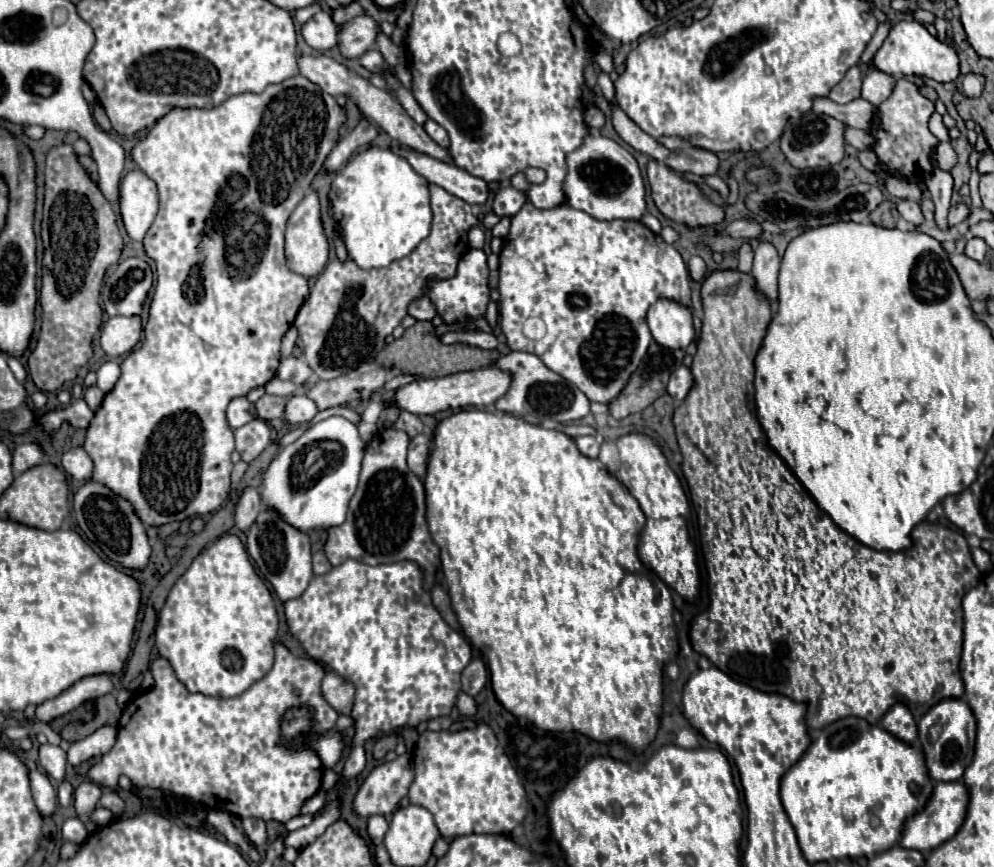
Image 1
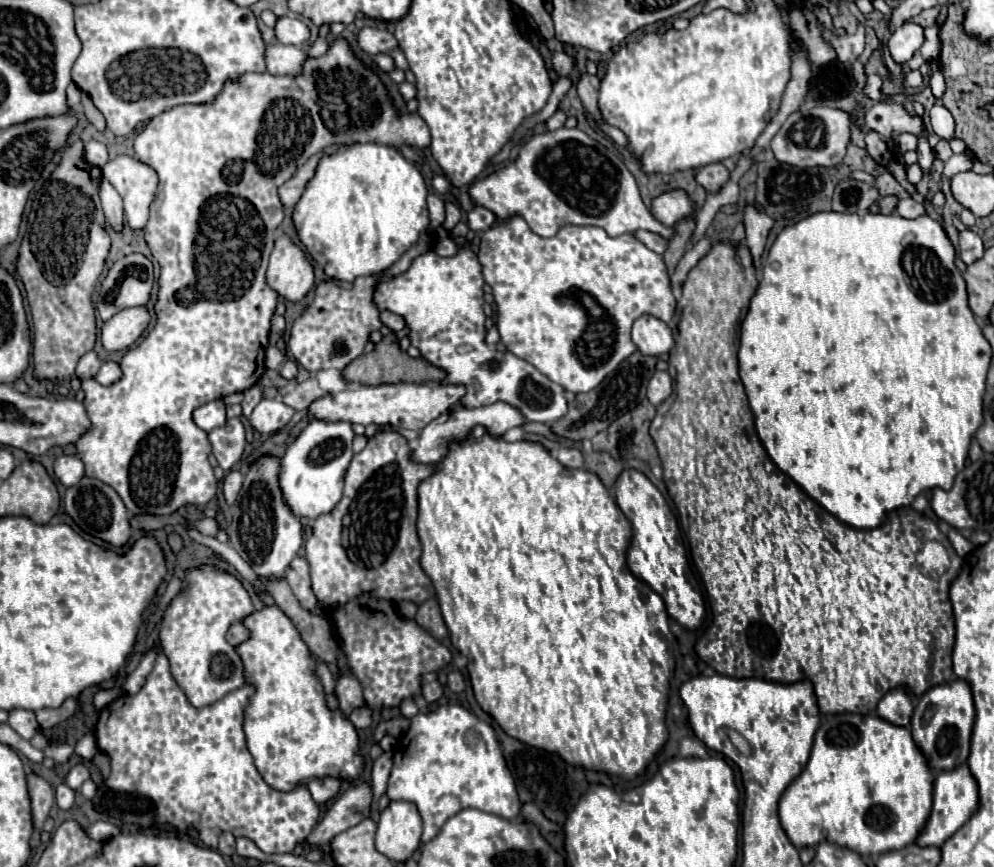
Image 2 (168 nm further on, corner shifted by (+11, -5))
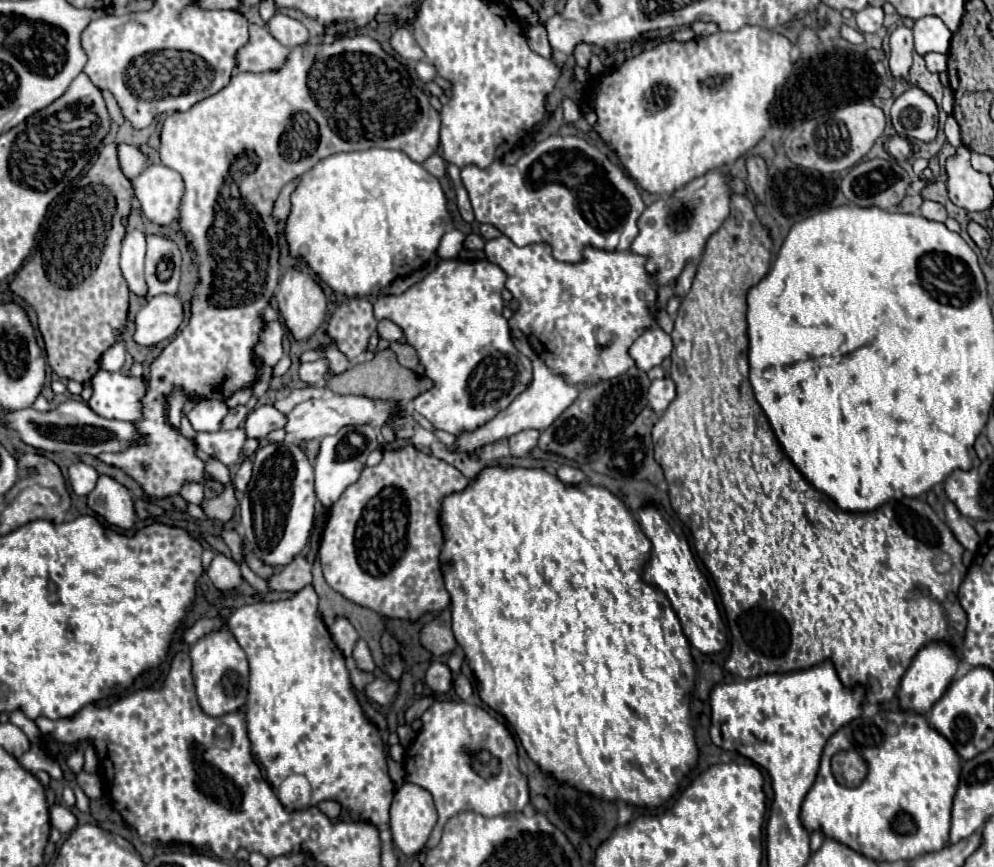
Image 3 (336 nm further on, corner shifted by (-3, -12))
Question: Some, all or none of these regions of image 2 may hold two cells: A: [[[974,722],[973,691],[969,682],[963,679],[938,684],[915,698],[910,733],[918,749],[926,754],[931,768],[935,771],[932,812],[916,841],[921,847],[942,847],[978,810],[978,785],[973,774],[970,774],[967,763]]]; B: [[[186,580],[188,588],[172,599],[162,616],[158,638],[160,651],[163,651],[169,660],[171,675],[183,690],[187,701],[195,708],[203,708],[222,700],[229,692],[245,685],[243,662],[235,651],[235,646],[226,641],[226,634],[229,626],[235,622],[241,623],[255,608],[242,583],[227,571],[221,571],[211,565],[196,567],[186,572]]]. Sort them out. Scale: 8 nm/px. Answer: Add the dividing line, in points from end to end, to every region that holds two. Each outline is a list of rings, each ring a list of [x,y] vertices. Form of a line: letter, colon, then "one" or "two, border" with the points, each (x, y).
A: two, border (966, 763), (950, 769), (935, 772)
B: one

